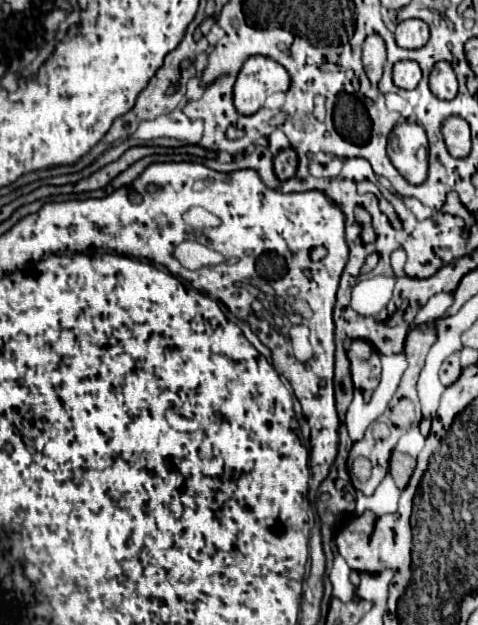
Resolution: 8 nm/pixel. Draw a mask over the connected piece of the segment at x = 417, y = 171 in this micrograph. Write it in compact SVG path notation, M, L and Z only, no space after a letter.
M416 123L396 125L388 139L388 157L408 183L424 183L428 175L428 141L424 129Z

